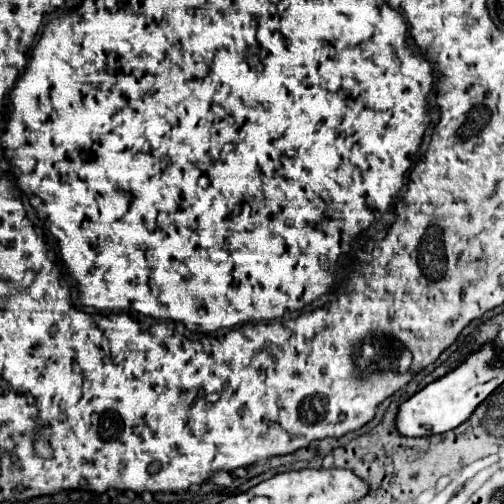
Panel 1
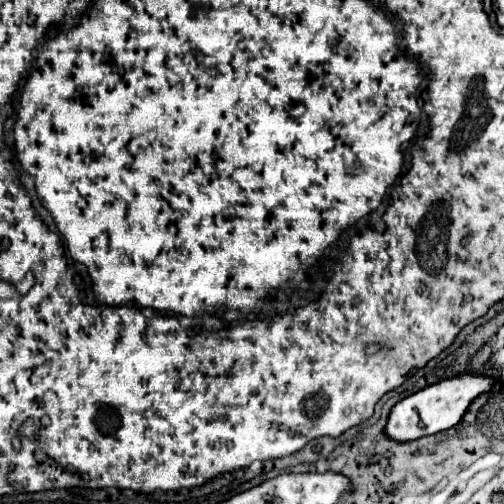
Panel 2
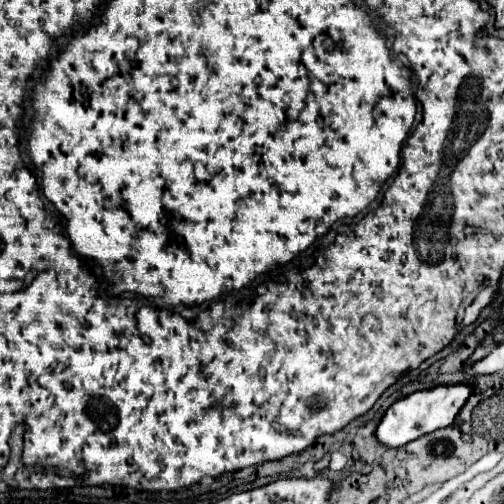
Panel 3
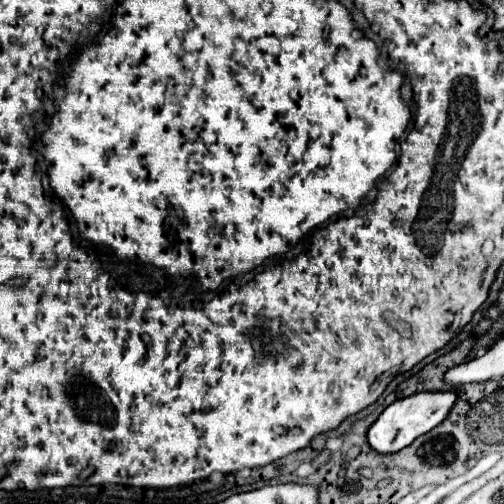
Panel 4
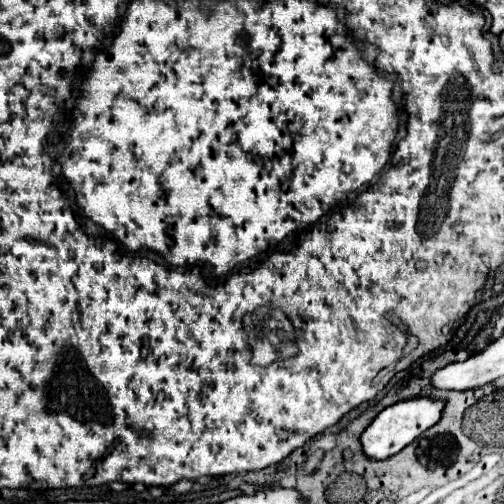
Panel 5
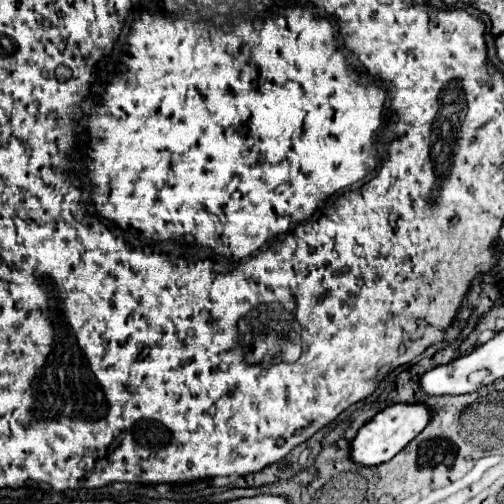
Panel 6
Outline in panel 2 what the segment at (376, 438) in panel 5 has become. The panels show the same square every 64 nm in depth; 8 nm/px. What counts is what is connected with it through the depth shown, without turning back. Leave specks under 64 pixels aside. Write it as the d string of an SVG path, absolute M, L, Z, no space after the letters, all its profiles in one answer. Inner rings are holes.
M462 374L462 376L454 376L450 380L442 380L438 384L432 384L412 396L400 400L392 408L388 422L384 426L384 434L396 442L410 442L410 440L416 440L416 438L422 438L428 434L448 430L460 422L460 418L464 416L470 402L476 396L480 396L482 392L490 390L492 384L494 384L494 380L484 378L484 376L472 376L472 374Z

